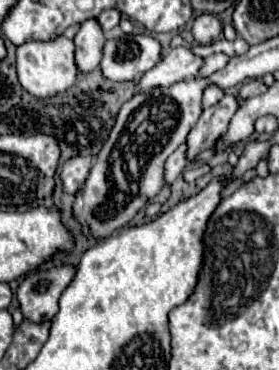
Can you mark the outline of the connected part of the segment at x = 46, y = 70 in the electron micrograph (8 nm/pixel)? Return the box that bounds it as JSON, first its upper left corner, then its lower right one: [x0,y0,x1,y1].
[16,35,80,99]

